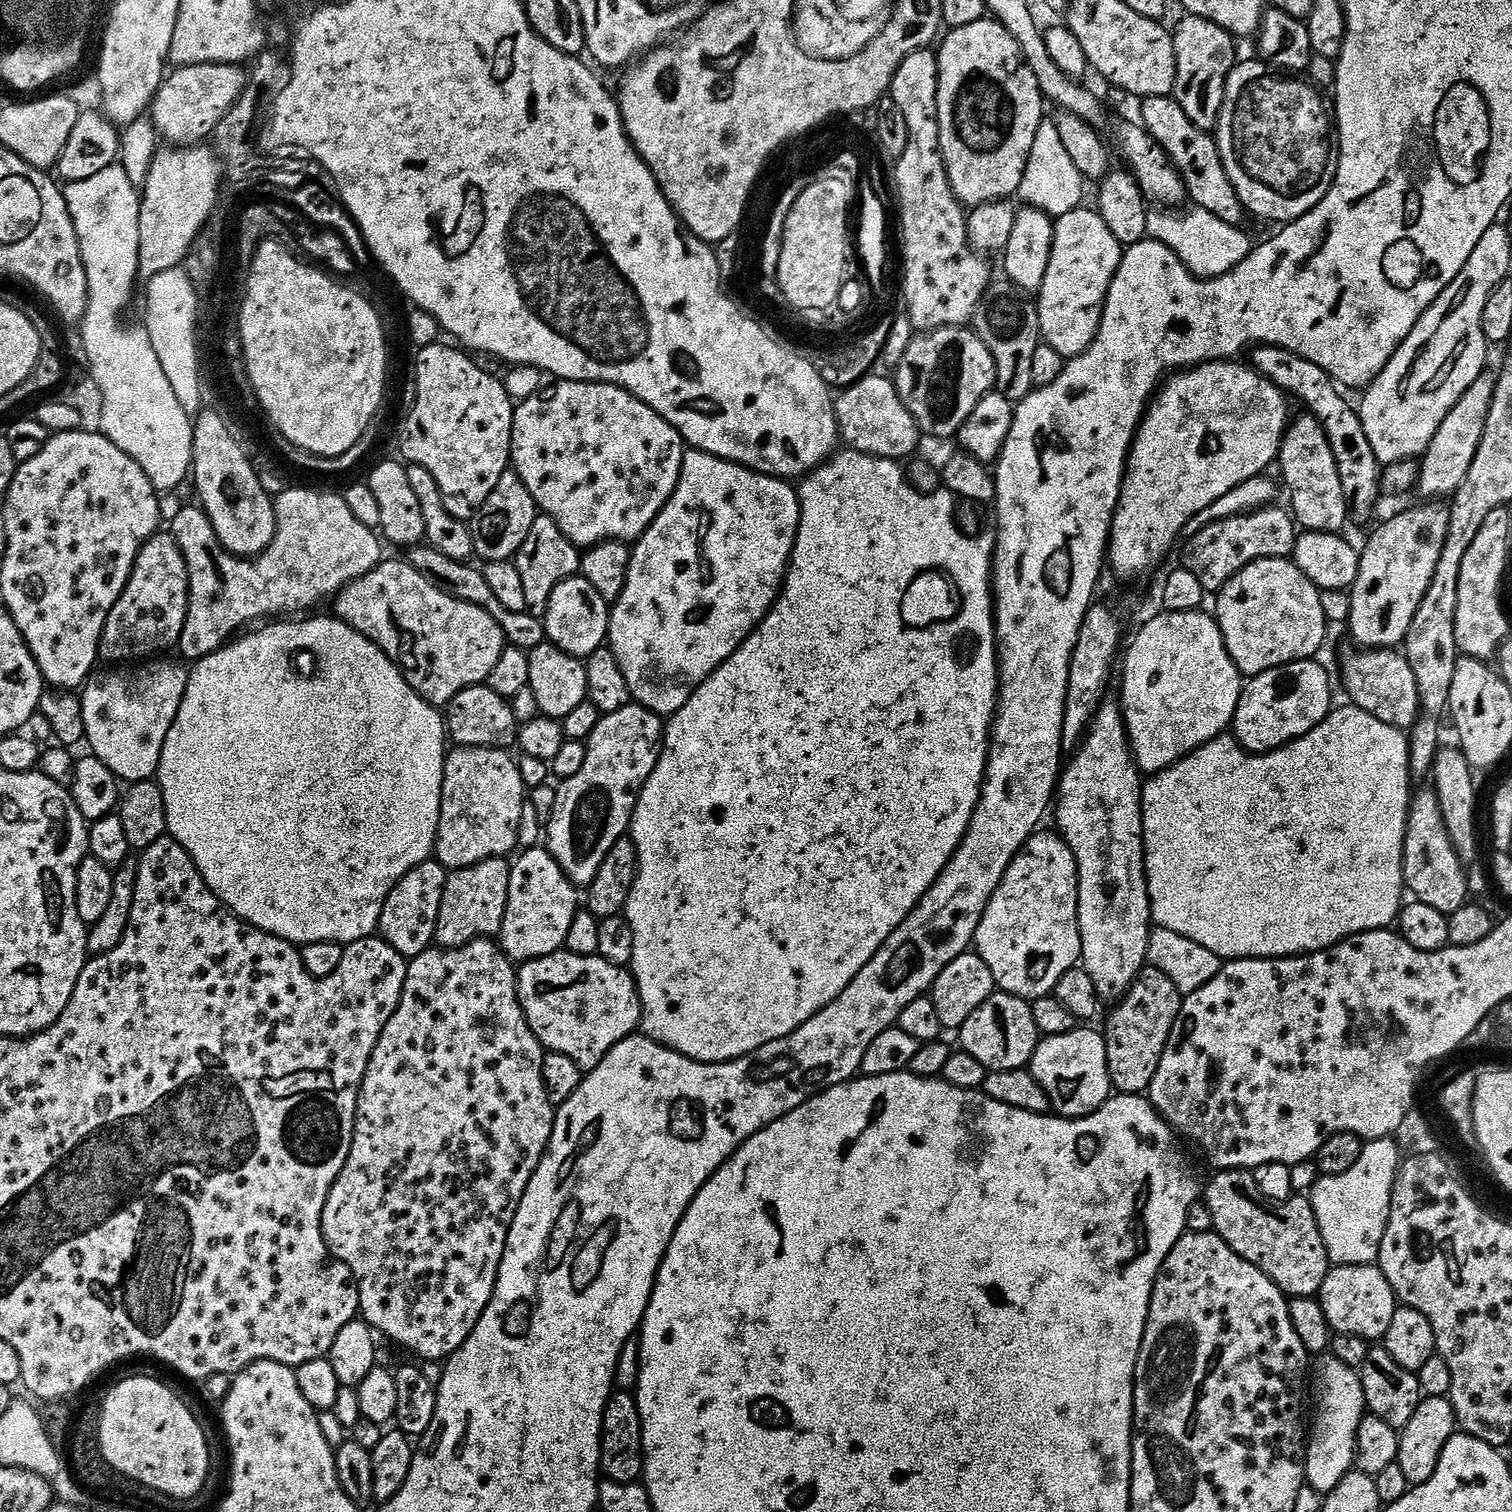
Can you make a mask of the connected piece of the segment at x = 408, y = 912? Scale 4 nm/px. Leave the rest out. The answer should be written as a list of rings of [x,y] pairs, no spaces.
[[[435,858],[427,860],[406,873],[386,898],[386,906],[382,906],[378,932],[386,943],[394,946],[394,950],[398,950],[398,954],[411,958],[433,947],[438,910],[442,906],[442,890],[449,875],[449,869],[439,860]]]

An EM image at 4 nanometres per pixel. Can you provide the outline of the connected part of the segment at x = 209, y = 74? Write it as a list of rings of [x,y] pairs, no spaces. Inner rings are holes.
[[[206,64],[206,65],[186,65],[177,67],[165,75],[164,81],[160,83],[160,88],[156,96],[152,99],[150,107],[150,117],[153,126],[156,128],[156,135],[161,141],[169,140],[172,146],[196,146],[207,136],[211,137],[219,128],[220,124],[228,112],[236,104],[237,100],[244,92],[246,75],[244,68],[240,64]]]

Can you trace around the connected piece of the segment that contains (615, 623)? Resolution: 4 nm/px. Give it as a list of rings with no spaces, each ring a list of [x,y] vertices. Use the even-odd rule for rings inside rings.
[[[695,450],[685,451],[682,470],[678,478],[678,486],[674,494],[666,502],[666,506],[654,518],[654,522],[640,535],[632,548],[632,561],[626,574],[626,586],[615,604],[611,605],[608,618],[607,647],[612,649],[614,658],[618,658],[618,666],[622,666],[622,674],[626,678],[626,686],[630,686],[633,701],[642,708],[648,708],[661,718],[671,718],[675,712],[686,706],[688,699],[742,646],[742,642],[764,621],[776,597],[784,587],[784,575],[788,572],[788,563],[792,561],[792,551],[796,541],[796,531],[800,525],[800,498],[797,489],[789,481],[779,476],[767,476],[755,472],[753,468],[744,468],[732,460],[723,460],[709,452]]]

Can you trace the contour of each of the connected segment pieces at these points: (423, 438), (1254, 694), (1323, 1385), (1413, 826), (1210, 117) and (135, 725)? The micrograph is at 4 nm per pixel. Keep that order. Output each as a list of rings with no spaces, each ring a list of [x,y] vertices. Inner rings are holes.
[[[437,342],[415,353],[416,401],[412,404],[412,413],[404,428],[399,455],[408,464],[430,470],[430,474],[434,474],[434,482],[438,482],[438,490],[442,490],[446,510],[450,510],[454,518],[468,522],[478,514],[502,474],[510,468],[514,399],[508,393],[507,386],[486,369],[479,368],[467,351],[448,344]]]
[[[1319,659],[1299,660],[1290,662],[1286,666],[1278,666],[1274,670],[1266,670],[1262,674],[1251,677],[1240,691],[1240,701],[1238,710],[1232,719],[1231,731],[1234,733],[1236,741],[1248,752],[1273,752],[1275,748],[1281,748],[1284,744],[1289,744],[1291,740],[1302,738],[1314,730],[1328,717],[1328,713],[1334,707],[1332,701],[1332,680],[1328,677],[1326,669],[1320,665]]]
[[[1328,1358],[1320,1377],[1316,1380],[1316,1417],[1310,1420],[1310,1435],[1307,1437],[1308,1456],[1304,1460],[1304,1478],[1309,1489],[1327,1494],[1342,1482],[1347,1472],[1353,1471],[1356,1462],[1356,1439],[1358,1438],[1358,1426],[1364,1421],[1366,1409],[1364,1407],[1364,1391],[1360,1381],[1359,1371],[1335,1358]]]
[[[1417,791],[1412,797],[1412,802],[1408,806],[1408,833],[1404,836],[1404,886],[1409,893],[1414,895],[1415,903],[1434,906],[1434,910],[1451,914],[1458,910],[1463,904],[1469,903],[1468,896],[1468,876],[1466,865],[1459,860],[1451,838],[1448,837],[1446,822],[1442,818],[1442,810],[1438,806],[1438,798],[1435,791]]]
[[[1185,15],[1183,19],[1172,32],[1176,59],[1176,81],[1172,87],[1172,96],[1178,106],[1186,110],[1186,118],[1190,118],[1194,126],[1212,134],[1216,131],[1218,114],[1222,110],[1228,75],[1238,63],[1237,41],[1222,26],[1206,18]]]
[[[162,661],[95,673],[80,694],[85,741],[90,744],[91,753],[115,773],[117,779],[128,784],[149,781],[157,775],[162,746],[185,696],[189,671],[174,662]]]

